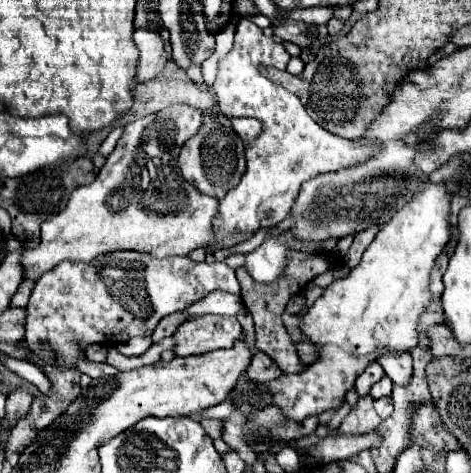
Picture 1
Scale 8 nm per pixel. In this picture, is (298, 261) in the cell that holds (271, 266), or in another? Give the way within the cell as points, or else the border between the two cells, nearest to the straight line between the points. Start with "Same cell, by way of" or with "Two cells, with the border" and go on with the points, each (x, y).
Two cells, with the border (242, 268), (249, 273), (253, 281), (261, 285), (273, 284), (273, 281), (277, 281), (285, 272), (288, 254), (291, 252)

